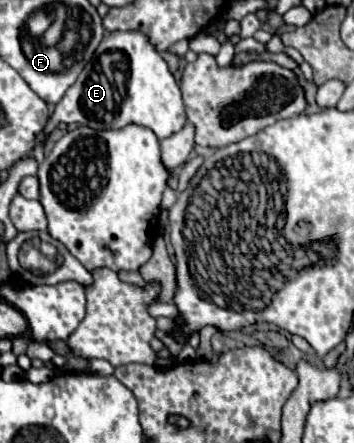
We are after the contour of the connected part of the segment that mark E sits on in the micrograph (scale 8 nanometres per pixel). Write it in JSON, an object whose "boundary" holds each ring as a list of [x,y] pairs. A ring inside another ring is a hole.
{"boundary":[[[115,31],[105,33],[93,59],[85,65],[65,97],[55,105],[45,129],[35,135],[35,141],[45,143],[59,123],[79,123],[97,131],[121,129],[135,123],[151,129],[157,139],[163,141],[183,129],[187,115],[179,85],[149,39],[139,31]]]}

